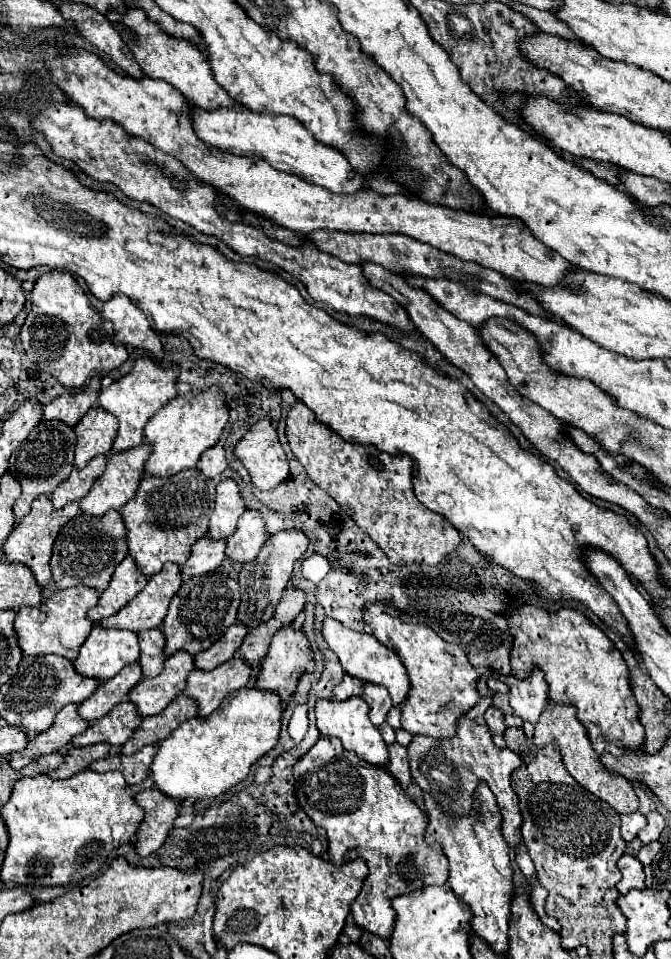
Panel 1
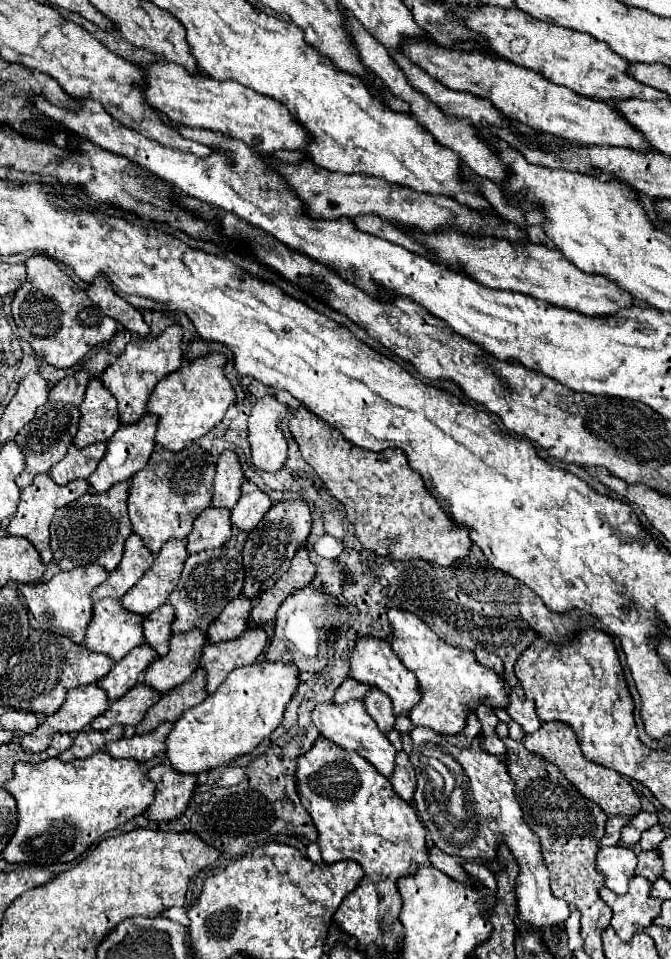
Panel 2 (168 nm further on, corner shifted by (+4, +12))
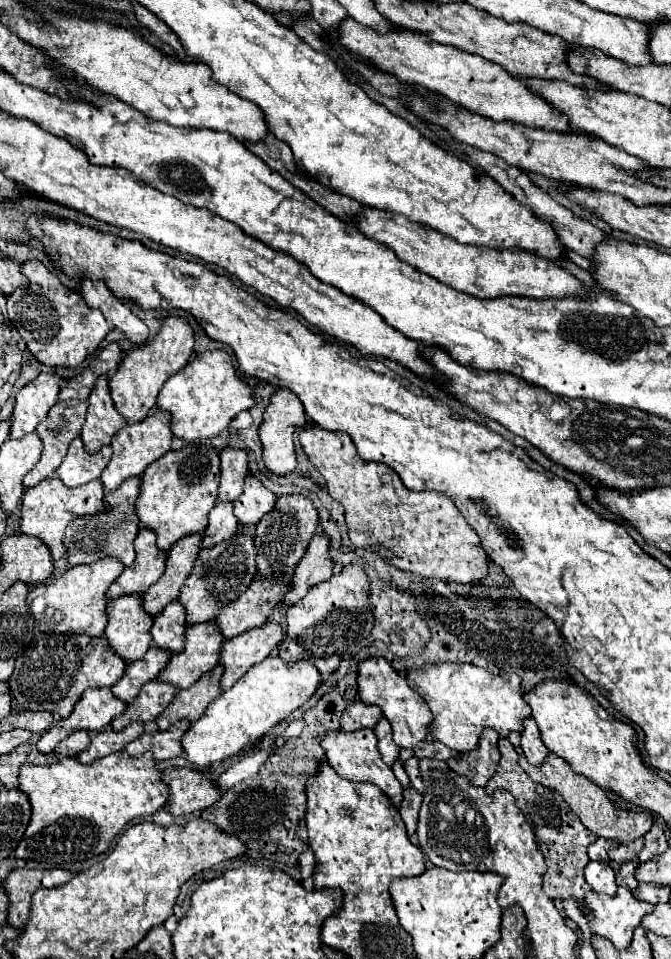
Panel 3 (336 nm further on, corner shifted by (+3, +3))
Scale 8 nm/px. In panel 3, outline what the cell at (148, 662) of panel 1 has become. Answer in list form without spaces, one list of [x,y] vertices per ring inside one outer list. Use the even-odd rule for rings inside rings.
[[[172,602],[158,616],[154,616],[154,624],[150,628],[154,646],[176,654],[184,650],[184,630],[186,630],[186,612],[180,602]]]

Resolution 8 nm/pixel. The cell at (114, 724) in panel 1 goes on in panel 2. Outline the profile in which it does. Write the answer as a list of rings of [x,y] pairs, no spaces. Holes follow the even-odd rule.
[[[137,683],[127,695],[113,701],[111,707],[91,723],[91,727],[95,731],[105,731],[117,723],[137,725],[141,723],[147,709],[153,707],[159,699],[161,699],[159,691],[151,689],[147,683]]]

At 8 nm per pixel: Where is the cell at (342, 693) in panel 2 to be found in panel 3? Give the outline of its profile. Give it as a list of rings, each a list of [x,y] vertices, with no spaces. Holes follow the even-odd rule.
[[[360,700],[348,704],[348,708],[344,710],[342,718],[340,718],[340,726],[342,730],[358,730],[358,728],[374,728],[374,724],[378,722],[380,718],[380,708],[378,706],[368,706],[368,704],[362,704]]]

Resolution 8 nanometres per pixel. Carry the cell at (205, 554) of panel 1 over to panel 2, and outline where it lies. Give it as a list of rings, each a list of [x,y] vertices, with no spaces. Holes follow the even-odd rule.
[[[207,507],[193,525],[193,531],[187,537],[187,551],[199,553],[205,549],[217,549],[225,545],[231,537],[231,519],[229,511]]]

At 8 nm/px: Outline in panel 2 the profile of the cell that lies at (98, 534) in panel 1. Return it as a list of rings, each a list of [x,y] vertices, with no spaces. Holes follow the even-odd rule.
[[[123,481],[115,483],[107,493],[87,493],[55,513],[51,523],[51,549],[53,561],[61,567],[61,571],[71,571],[75,567],[91,563],[103,565],[107,571],[113,571],[121,563],[125,539],[133,531],[127,515],[127,497],[129,481]]]

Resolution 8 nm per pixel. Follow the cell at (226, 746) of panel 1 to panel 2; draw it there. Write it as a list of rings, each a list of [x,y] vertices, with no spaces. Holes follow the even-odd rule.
[[[259,659],[253,665],[239,667],[211,693],[199,707],[185,711],[167,737],[167,759],[179,773],[201,773],[233,761],[253,751],[269,733],[273,733],[287,703],[299,685],[299,669],[293,663]]]

